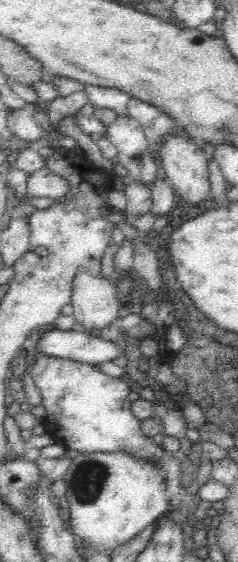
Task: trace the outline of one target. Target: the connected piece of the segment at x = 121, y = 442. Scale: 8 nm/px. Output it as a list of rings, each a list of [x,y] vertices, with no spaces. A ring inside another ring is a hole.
[[[40,352],[35,360],[29,363],[28,370],[31,372],[35,387],[38,389],[42,406],[44,406],[44,416],[42,423],[45,426],[45,432],[49,434],[56,442],[62,443],[66,448],[77,451],[90,452],[97,450],[114,450],[128,449],[140,455],[152,455],[152,457],[160,457],[160,461],[164,464],[164,469],[168,469],[168,493],[172,495],[170,504],[181,504],[184,508],[182,514],[192,515],[199,512],[198,506],[200,501],[191,500],[191,497],[183,492],[179,492],[177,488],[177,474],[179,471],[180,456],[172,457],[168,451],[160,445],[156,445],[151,436],[144,433],[141,429],[141,421],[136,418],[132,410],[132,400],[130,400],[130,392],[132,392],[132,383],[124,376],[112,376],[106,374],[98,364],[86,364],[73,360],[72,358],[61,358],[61,356],[53,356],[48,352]]]

